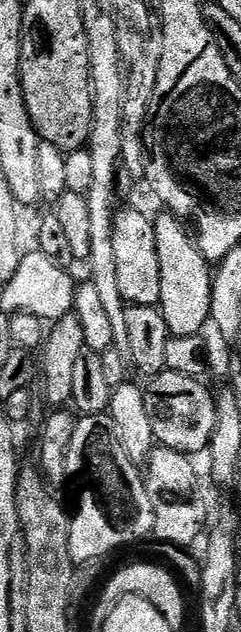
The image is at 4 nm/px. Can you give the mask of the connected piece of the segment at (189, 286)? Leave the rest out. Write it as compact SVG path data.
M164 211L160 218L155 218L154 224L158 243L158 271L162 273L162 295L158 306L160 314L166 319L171 336L197 335L204 324L209 324L212 315L213 270L209 261L201 255L193 234L181 218Z

